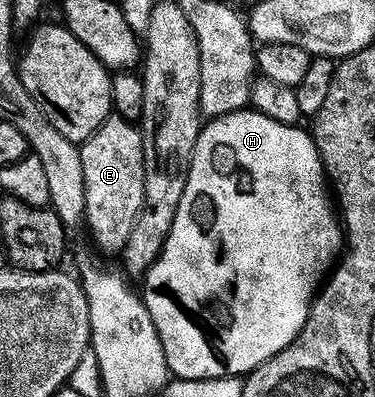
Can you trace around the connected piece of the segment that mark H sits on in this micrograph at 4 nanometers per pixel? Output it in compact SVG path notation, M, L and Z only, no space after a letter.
M253 107L238 109L234 113L224 114L223 117L207 120L198 132L188 171L188 183L184 183L184 195L180 195L180 207L176 207L176 219L172 219L158 258L150 264L149 271L144 274L143 281L146 282L143 283L142 289L140 285L142 302L146 304L148 315L160 335L166 365L171 374L183 381L207 381L217 377L241 378L284 347L288 347L288 343L292 343L292 339L296 339L296 335L304 327L310 305L325 274L331 270L341 254L343 245L344 229L330 194L328 178L318 148L307 130L305 132L301 126L270 119L268 115L256 112Z

